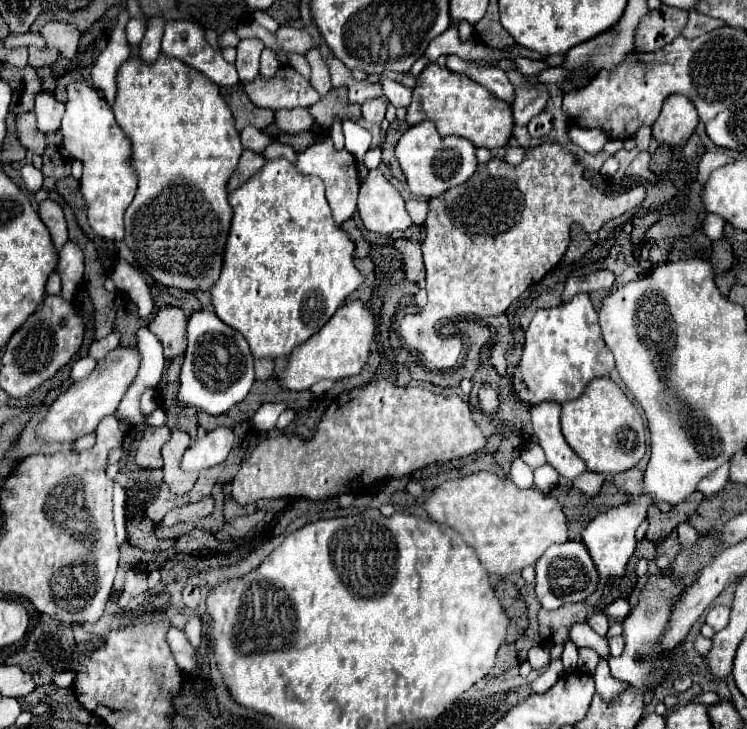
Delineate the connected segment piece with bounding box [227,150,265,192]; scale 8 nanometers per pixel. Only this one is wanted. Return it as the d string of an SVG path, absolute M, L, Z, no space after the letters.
M243 150L241 158L239 158L239 164L235 168L235 172L231 174L229 178L229 184L227 184L227 190L235 190L239 188L247 178L251 178L255 172L261 170L261 166L265 164L265 158L261 154L255 154L251 150Z

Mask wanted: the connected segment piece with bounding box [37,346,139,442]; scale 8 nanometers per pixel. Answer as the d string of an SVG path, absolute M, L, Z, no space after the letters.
M117 346L103 358L103 362L101 360L97 362L93 374L89 374L85 380L73 382L69 390L63 392L53 402L45 420L37 426L37 434L47 442L69 442L93 432L105 416L115 414L123 394L127 392L127 386L131 386L131 382L135 380L137 368L139 368L139 350L129 346Z

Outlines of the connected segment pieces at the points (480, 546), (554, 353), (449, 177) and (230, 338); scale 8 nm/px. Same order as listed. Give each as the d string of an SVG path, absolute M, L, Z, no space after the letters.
M477 472L457 480L447 480L431 492L431 496L425 500L423 506L425 506L425 512L435 522L449 524L453 530L457 530L465 538L465 542L475 550L477 558L491 574L505 576L505 574L517 572L529 564L535 564L547 546L567 542L567 520L555 498L533 488L521 490L509 478L501 480L491 472Z
M577 294L571 302L557 308L537 310L523 344L523 356L513 374L513 390L523 404L567 402L579 398L585 386L599 376L609 376L615 358L603 342L597 312L587 294Z
M429 120L407 128L407 132L399 138L395 146L395 156L407 178L409 190L415 196L423 196L425 200L435 198L445 190L467 182L477 168L475 146L461 136L441 136L435 124Z
M195 312L187 326L189 346L187 356L181 366L177 404L181 408L199 408L213 416L225 414L231 406L239 404L251 390L253 376L253 354L247 340L237 330L231 330L225 322L217 318L215 312Z

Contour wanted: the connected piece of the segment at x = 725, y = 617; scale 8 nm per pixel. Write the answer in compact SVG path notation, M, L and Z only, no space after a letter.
M713 606L707 614L707 624L719 632L729 624L729 614L731 610L727 606Z

